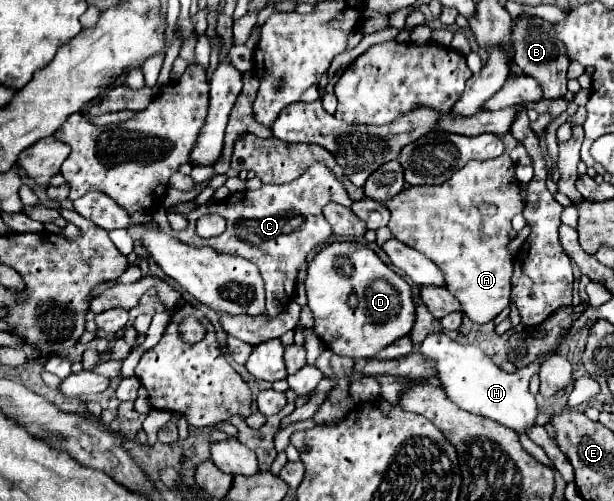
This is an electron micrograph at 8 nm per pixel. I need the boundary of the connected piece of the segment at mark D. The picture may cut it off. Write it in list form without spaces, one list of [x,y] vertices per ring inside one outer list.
[[[334,242],[316,252],[316,256],[308,264],[306,296],[308,306],[316,318],[316,336],[340,356],[372,358],[394,340],[406,336],[414,326],[416,308],[412,302],[412,290],[408,282],[394,270],[390,270],[372,248],[358,242]]]

